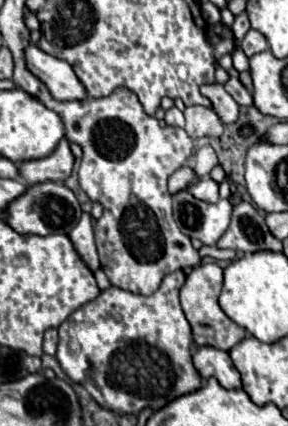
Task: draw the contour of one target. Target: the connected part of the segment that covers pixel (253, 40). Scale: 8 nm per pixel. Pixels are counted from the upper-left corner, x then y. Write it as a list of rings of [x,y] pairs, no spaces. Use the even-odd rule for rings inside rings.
[[[249,29],[247,35],[245,35],[243,41],[241,41],[241,49],[243,49],[243,53],[245,53],[247,57],[253,57],[255,53],[267,51],[267,49],[269,49],[269,43],[267,43],[265,35],[261,35],[261,33],[255,31],[255,29]]]

